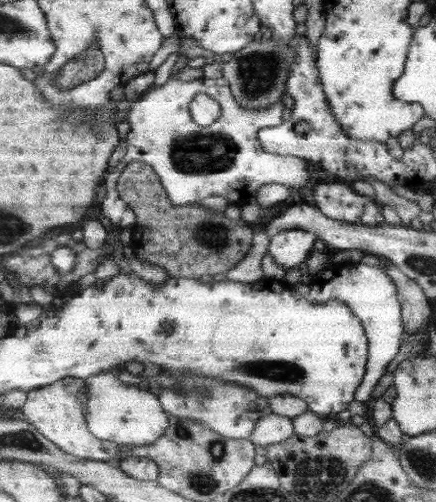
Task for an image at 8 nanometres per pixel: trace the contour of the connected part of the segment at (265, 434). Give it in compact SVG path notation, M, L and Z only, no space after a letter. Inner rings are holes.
M272 413L258 421L258 427L251 439L256 445L268 449L271 445L288 441L296 433L293 418Z

